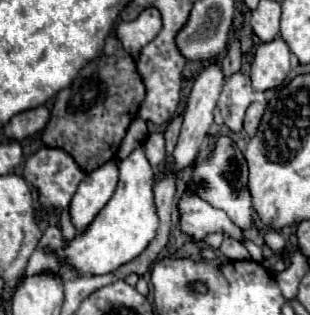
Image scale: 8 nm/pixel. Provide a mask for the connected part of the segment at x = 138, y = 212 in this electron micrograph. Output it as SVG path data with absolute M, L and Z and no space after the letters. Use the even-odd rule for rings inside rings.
M136 148L128 158L120 162L118 188L112 194L110 202L92 220L92 224L84 232L76 234L74 240L70 242L64 240L62 230L58 226L48 226L38 242L38 248L32 252L24 268L24 274L18 278L18 282L28 276L44 274L44 272L60 276L62 272L60 260L66 260L68 264L76 268L80 276L84 276L84 274L114 272L122 264L136 258L150 244L150 240L156 236L156 230L158 230L158 216L156 216L156 206L154 206L154 196L152 196L152 188L154 188L152 178L154 178L154 170L150 162L146 160L144 150ZM46 248L50 248L52 252L46 252Z

